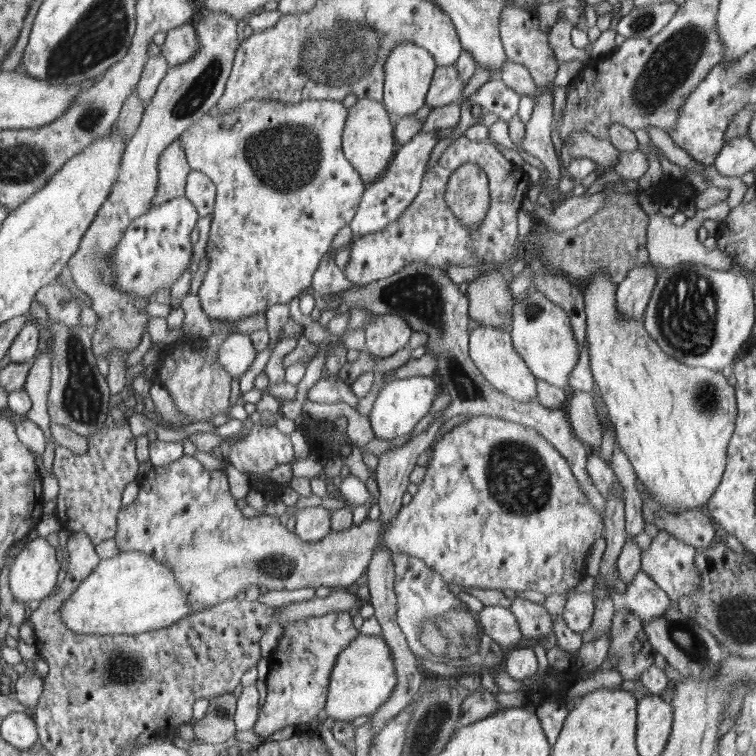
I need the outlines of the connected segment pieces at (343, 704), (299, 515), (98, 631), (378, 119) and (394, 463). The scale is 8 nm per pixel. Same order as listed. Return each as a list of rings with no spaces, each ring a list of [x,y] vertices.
[[[359,634],[338,657],[329,684],[329,697],[323,716],[336,721],[354,721],[360,716],[370,718],[389,701],[398,684],[396,660],[381,636]]]
[[[322,506],[296,510],[291,516],[296,518],[294,528],[302,540],[316,542],[332,531],[331,510]]]
[[[119,551],[117,555],[101,559],[96,570],[90,572],[81,586],[73,592],[66,602],[62,602],[60,616],[66,627],[77,633],[86,633],[96,636],[128,634],[134,636],[138,633],[168,628],[197,612],[190,605],[185,589],[178,583],[174,571],[168,565],[157,561],[140,551]]]
[[[358,98],[350,107],[349,120],[346,123],[342,140],[346,158],[367,185],[375,182],[378,176],[385,175],[386,166],[391,164],[390,160],[394,159],[396,146],[394,146],[392,122],[390,122],[382,102],[370,98]]]
[[[434,419],[428,427],[422,431],[418,437],[410,439],[402,447],[389,449],[379,456],[379,463],[375,472],[377,474],[377,486],[379,488],[378,506],[380,507],[379,520],[382,522],[382,528],[388,528],[392,518],[398,514],[402,507],[402,498],[406,494],[410,472],[416,466],[417,459],[420,459],[422,452],[432,449],[432,446],[438,441],[438,433],[443,424],[442,419]]]

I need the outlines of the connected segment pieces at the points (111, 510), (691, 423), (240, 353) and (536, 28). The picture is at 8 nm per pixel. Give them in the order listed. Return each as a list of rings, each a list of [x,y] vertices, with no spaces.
[[[124,411],[123,425],[114,423],[113,428],[105,425],[99,432],[89,434],[86,438],[89,447],[83,455],[75,455],[66,447],[55,448],[53,472],[58,480],[55,515],[62,528],[84,533],[94,544],[114,538],[122,492],[138,474],[137,439],[132,435],[129,418]]]
[[[600,270],[592,272],[581,289],[587,318],[585,331],[590,370],[609,408],[617,444],[631,462],[638,480],[644,484],[644,490],[650,492],[650,498],[662,504],[662,508],[680,514],[705,507],[720,486],[728,466],[729,441],[737,418],[736,388],[728,383],[727,373],[690,367],[666,353],[650,336],[642,319],[626,320],[626,316],[617,312],[617,290],[613,278]]]
[[[234,331],[230,338],[222,343],[221,350],[218,350],[218,360],[222,368],[232,376],[242,376],[253,366],[256,359],[254,345],[250,336]]]
[[[506,6],[500,14],[499,32],[508,59],[525,66],[536,86],[542,88],[554,80],[554,76],[559,72],[560,64],[558,64],[553,45],[550,44],[549,32],[541,31],[536,13],[526,12],[522,14],[517,6]]]

